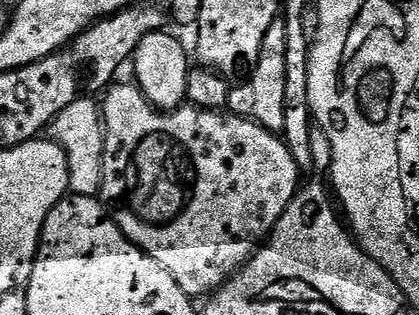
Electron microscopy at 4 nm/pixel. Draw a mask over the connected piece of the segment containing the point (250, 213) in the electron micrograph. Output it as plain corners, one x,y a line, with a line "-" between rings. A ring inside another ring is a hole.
121,82
113,83
111,87
107,89
106,95
103,97
105,100
102,100
102,115
104,118
104,177
100,183
100,191
98,193
99,199
102,201
104,207
108,209
117,226
127,234
128,239
131,240
133,244
138,245
138,247
140,247
140,249
143,250
150,258
154,258
157,262
159,262
163,268
170,270
170,274
174,278
174,282
178,282
178,286
182,286
182,290
187,294
187,296
199,298
199,296
205,295
204,297
207,297
209,294
215,293
217,290
223,288
226,281
235,276
236,273
239,272
240,269
252,259
257,249
259,249
261,245
267,241
272,227
278,222
278,218
282,218
284,216
286,206
292,201
293,198
295,198
298,189
301,187
301,170
299,166
295,164
295,158
291,156
291,150
289,150
288,145
285,144
285,141
281,139
277,133
266,130
261,124
256,124
254,121
249,120
246,116
233,116
224,110
198,108
195,106
181,106
172,112
166,112
156,108
150,101
148,101
142,94
142,90
136,87
135,83
120,83

